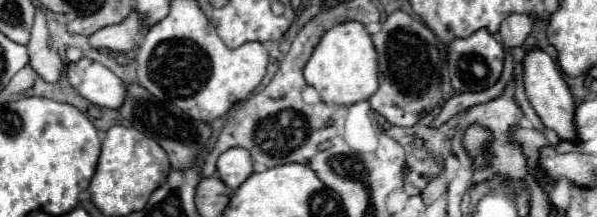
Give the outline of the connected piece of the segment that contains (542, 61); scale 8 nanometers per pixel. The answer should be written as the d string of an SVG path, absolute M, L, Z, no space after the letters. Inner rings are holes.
M537 46L529 48L525 52L525 58L523 58L523 84L525 84L525 94L531 102L531 106L535 108L535 112L539 114L541 122L547 128L553 128L559 138L575 140L573 94L571 94L569 86L565 84L563 74L557 70L555 62L551 60L551 56L547 52L543 52L541 48L537 48Z

